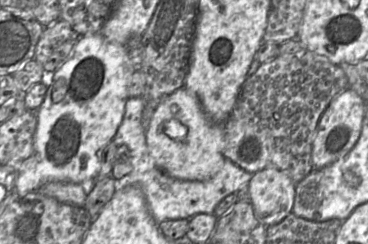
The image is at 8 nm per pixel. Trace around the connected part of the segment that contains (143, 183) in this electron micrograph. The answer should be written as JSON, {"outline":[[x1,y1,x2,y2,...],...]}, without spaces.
{"outline":[[129,97,126,102,123,120,112,141,118,146,128,146,132,156,132,170,122,179,116,180,116,190,127,185,139,186,144,192,149,210,157,223,170,219,190,219,200,213,214,214,216,206,223,198,235,194,241,187,247,186,252,174,229,159,225,159,219,172,208,180,187,181,167,175,157,167,149,152,142,124,142,113,142,98]]}

